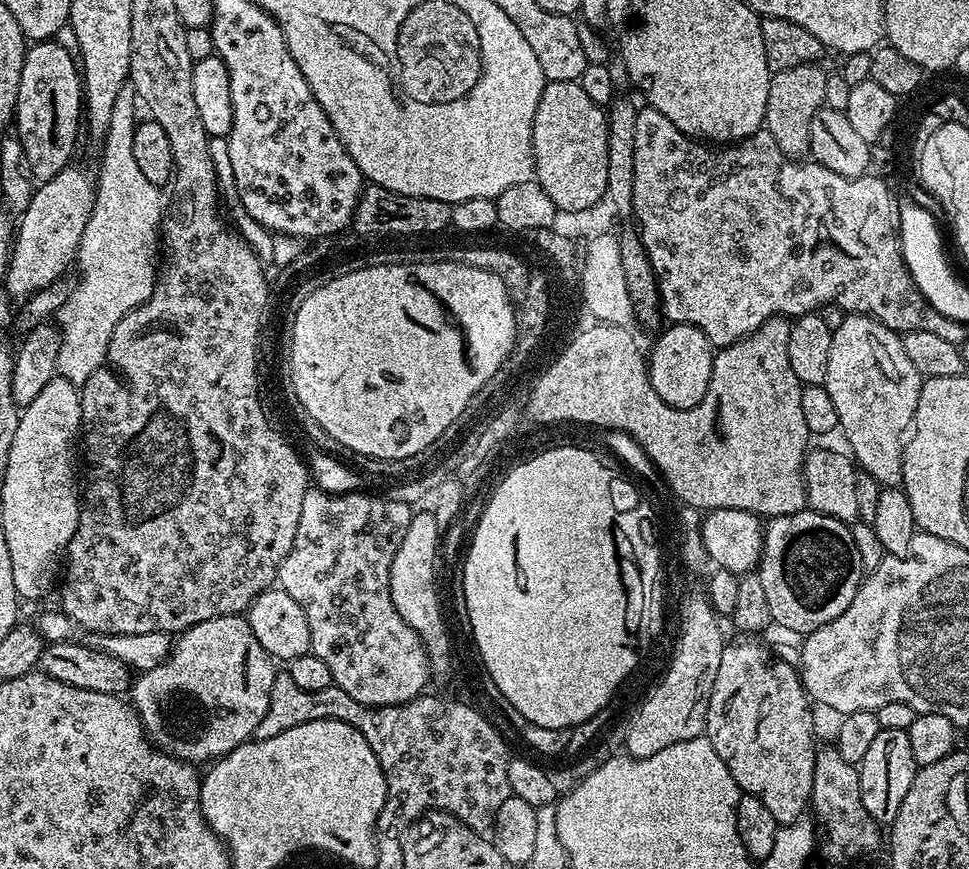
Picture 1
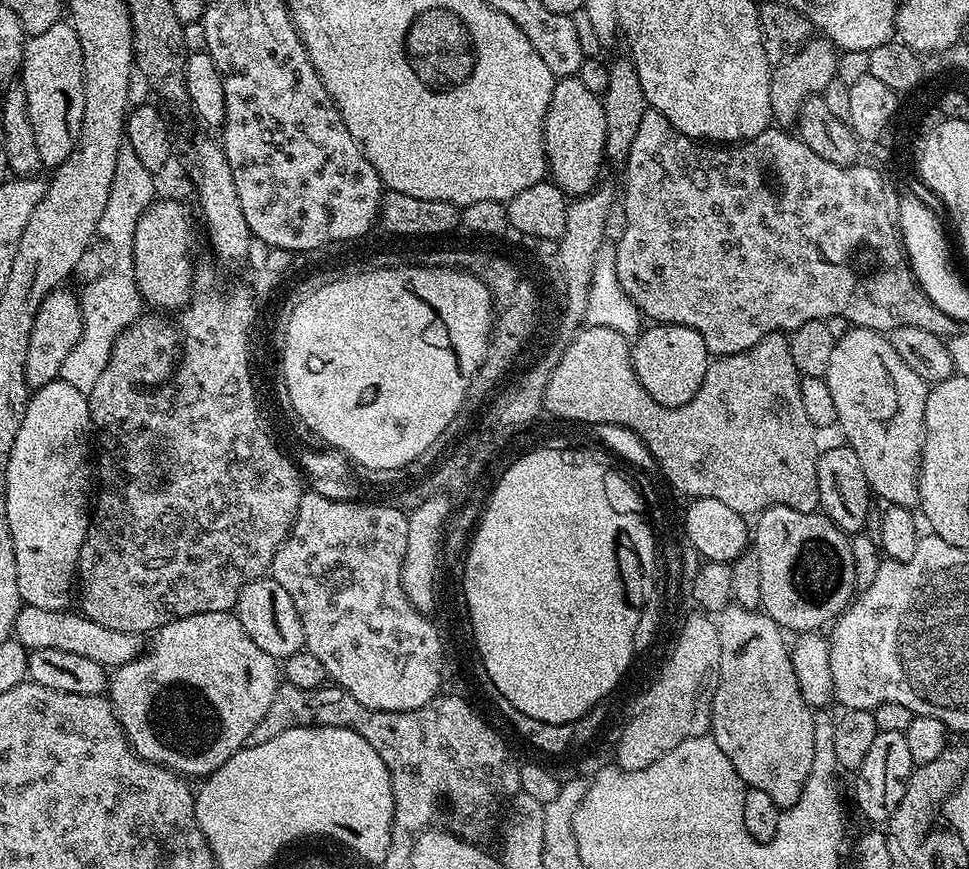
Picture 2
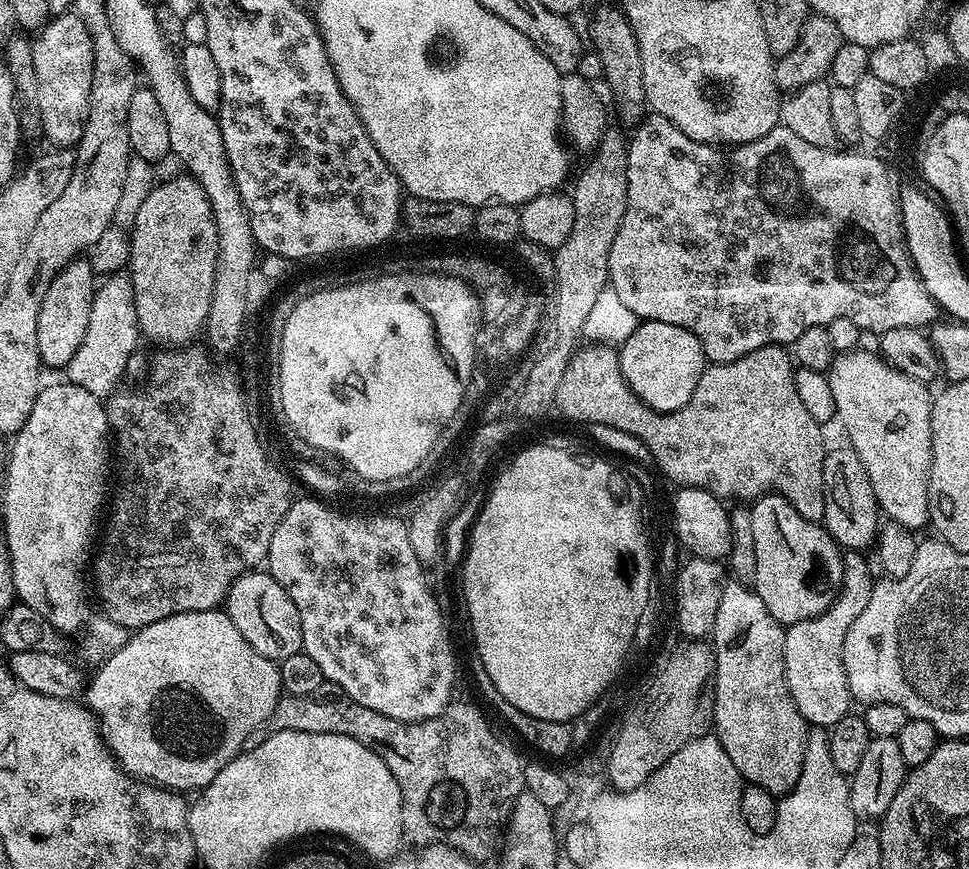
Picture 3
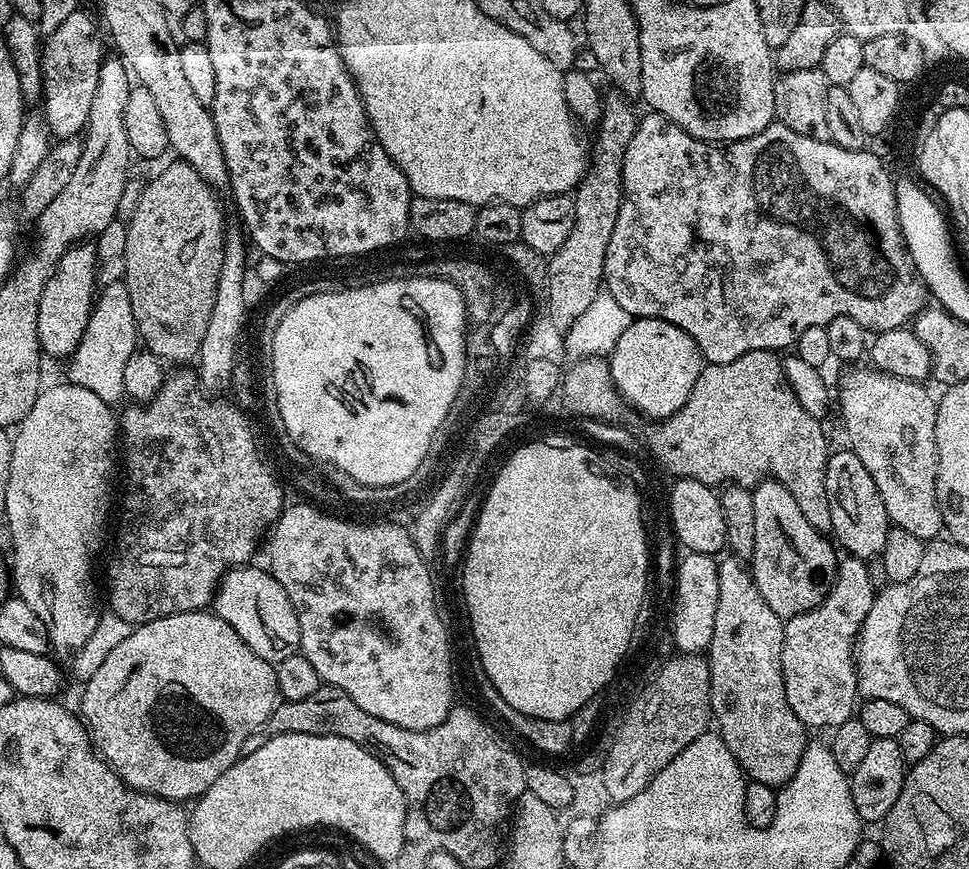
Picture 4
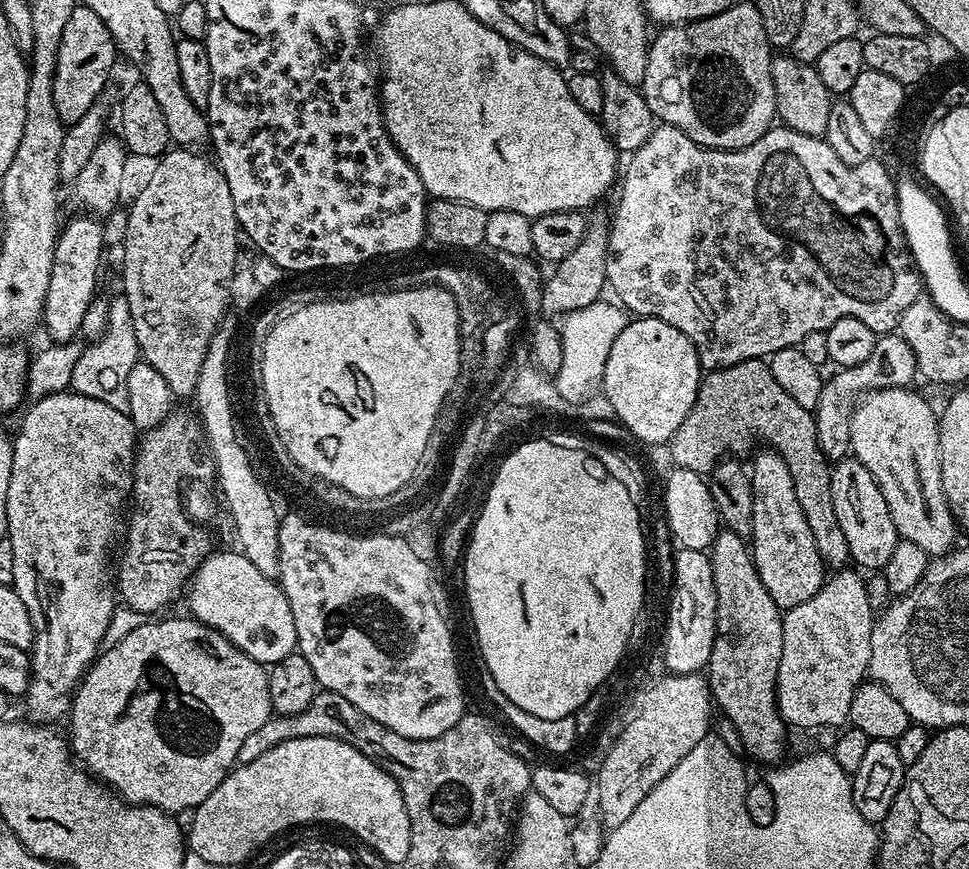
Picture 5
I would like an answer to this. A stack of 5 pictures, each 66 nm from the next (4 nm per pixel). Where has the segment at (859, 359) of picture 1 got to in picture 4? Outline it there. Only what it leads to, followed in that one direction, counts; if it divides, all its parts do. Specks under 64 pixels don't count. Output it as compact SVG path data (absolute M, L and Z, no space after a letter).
M852 366L848 369L849 372L845 374L844 377L840 380L840 388L841 392L838 392L838 408L840 404L840 416L844 419L844 428L848 431L848 440L850 443L851 451L854 451L858 454L858 458L862 458L862 466L866 466L866 470L870 470L870 478L874 478L874 486L878 486L878 494L882 494L882 502L886 506L886 514L888 515L889 521L895 527L901 528L902 530L910 530L910 534L914 534L914 538L918 538L919 540L923 540L925 542L932 542L937 539L941 535L942 525L940 523L940 507L938 506L938 502L936 501L936 405L937 401L934 399L934 396L931 396L930 393L924 389L925 385L923 383L917 382L915 380L903 380L902 378L898 378L897 376L891 376L888 372L882 372L879 368L875 366L867 366L868 368L854 368L858 366Z

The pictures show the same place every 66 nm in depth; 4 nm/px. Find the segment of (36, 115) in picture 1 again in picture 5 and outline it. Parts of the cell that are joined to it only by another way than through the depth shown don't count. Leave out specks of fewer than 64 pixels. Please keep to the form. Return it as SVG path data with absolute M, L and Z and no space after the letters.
M77 6L62 30L62 42L58 46L57 66L54 70L54 106L58 106L58 118L65 126L78 122L101 99L108 75L118 61L116 43L106 30L106 22L94 14L94 10Z

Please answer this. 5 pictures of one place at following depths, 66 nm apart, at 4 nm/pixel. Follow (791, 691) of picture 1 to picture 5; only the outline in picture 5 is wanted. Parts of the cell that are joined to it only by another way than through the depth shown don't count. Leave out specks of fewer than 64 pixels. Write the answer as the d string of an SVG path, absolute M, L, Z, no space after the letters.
M727 530L717 532L710 555L716 591L716 637L714 650L706 667L708 689L712 691L715 707L719 711L721 708L725 718L732 723L732 728L740 739L739 747L744 747L754 759L761 760L767 766L776 766L785 759L784 743L788 740L788 732L790 733L789 725L785 724L776 709L776 679L778 662L782 658L782 610L776 605L774 598L766 594L766 586L762 586L762 578L758 578L750 544L745 537Z

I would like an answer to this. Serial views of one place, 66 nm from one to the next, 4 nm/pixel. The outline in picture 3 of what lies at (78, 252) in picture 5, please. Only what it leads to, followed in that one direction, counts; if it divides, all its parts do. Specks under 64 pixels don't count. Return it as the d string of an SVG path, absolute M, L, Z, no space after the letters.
M87 258L70 261L50 282L46 298L42 298L42 310L38 310L38 354L45 369L67 369L70 358L78 354L82 338L86 338L86 326L90 326L90 306L94 291L94 275Z

